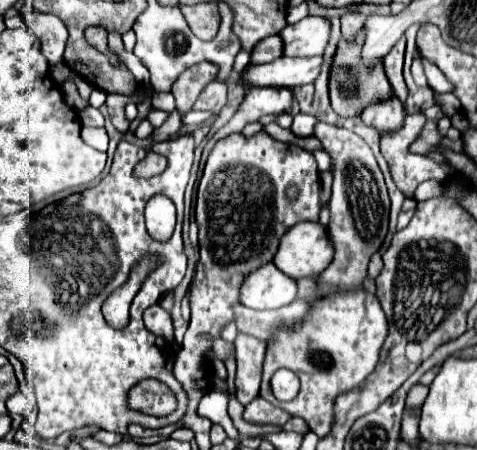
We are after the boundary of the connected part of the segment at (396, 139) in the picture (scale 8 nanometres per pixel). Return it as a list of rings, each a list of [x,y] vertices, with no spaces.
[[[416,112],[416,114],[408,114],[406,120],[404,120],[404,126],[394,132],[394,134],[386,134],[382,136],[380,140],[380,150],[382,150],[382,156],[386,158],[388,162],[388,168],[390,168],[390,174],[392,174],[392,180],[394,184],[406,194],[406,196],[412,196],[414,190],[418,188],[418,184],[422,184],[424,180],[438,180],[438,182],[444,182],[444,178],[452,176],[454,174],[454,168],[448,166],[448,164],[438,164],[430,158],[424,158],[424,156],[418,156],[418,154],[410,154],[408,152],[408,146],[420,136],[422,128],[424,128],[424,114],[422,112]]]

